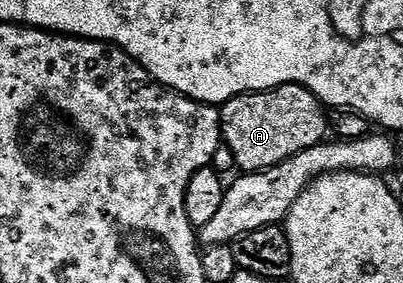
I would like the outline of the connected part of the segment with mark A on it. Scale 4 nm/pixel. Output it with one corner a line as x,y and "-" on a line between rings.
296,83
238,95
221,107
221,139
243,173
270,171
281,161
324,142
326,135
323,134
328,131
324,104
313,92

